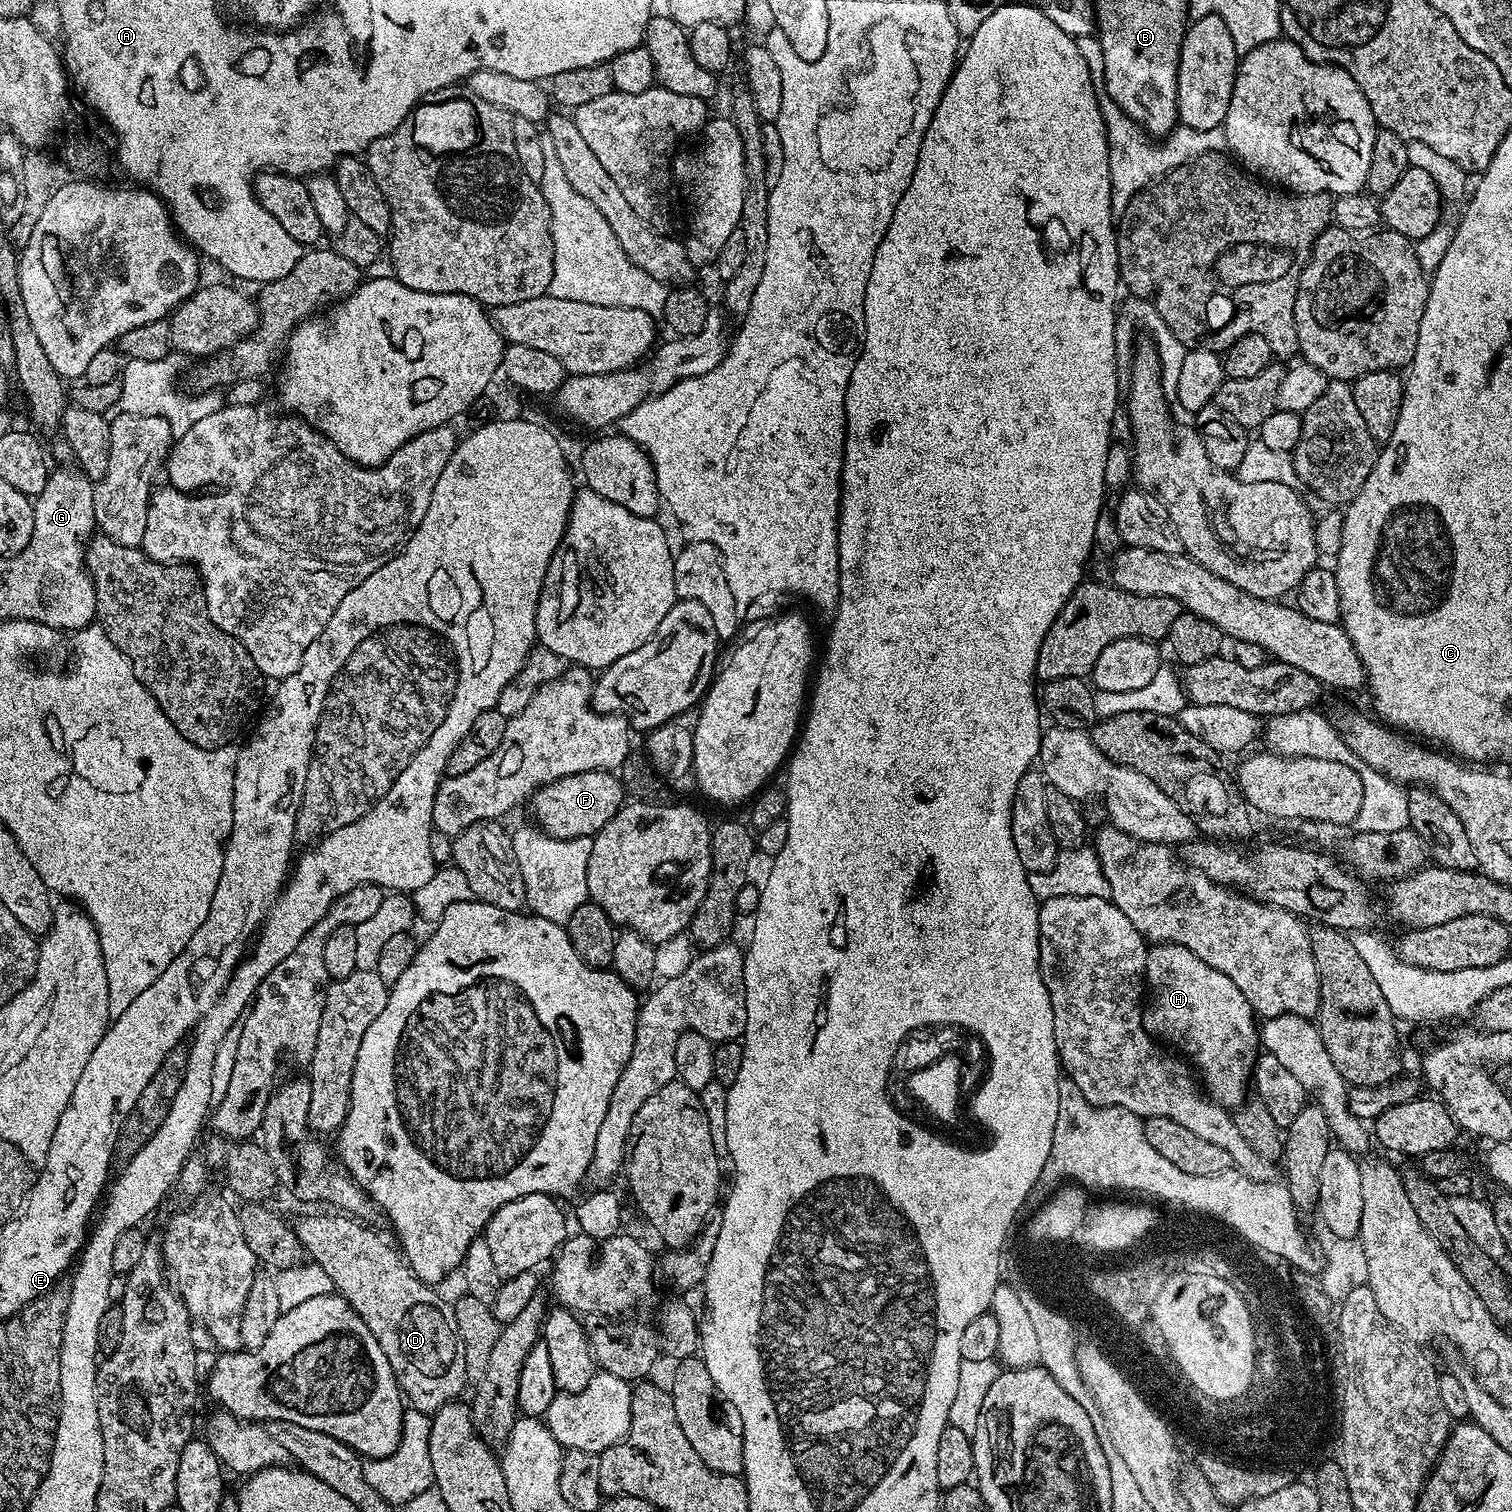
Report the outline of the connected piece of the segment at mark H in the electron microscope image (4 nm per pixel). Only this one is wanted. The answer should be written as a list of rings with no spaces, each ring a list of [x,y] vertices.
[[[1157,943],[1149,947],[1144,978],[1144,1029],[1165,1045],[1173,1044],[1177,1053],[1187,1057],[1207,1095],[1217,1104],[1229,1110],[1239,1108],[1249,1095],[1261,1047],[1258,1017],[1250,1002],[1246,1002],[1246,994],[1226,974],[1206,966],[1202,958],[1190,954],[1180,944]]]

